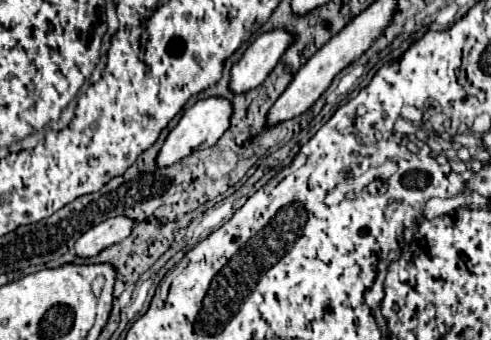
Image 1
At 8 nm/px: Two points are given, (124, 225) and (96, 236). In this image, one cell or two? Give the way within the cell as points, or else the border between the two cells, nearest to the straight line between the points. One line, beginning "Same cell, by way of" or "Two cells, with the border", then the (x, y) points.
Same cell, by way of (110, 234)

